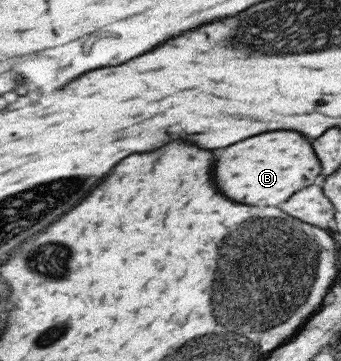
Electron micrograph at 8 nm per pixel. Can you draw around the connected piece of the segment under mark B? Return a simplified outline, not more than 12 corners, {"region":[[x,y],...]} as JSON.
{"region":[[292,130],[214,150],[226,198],[276,206],[320,164]]}

